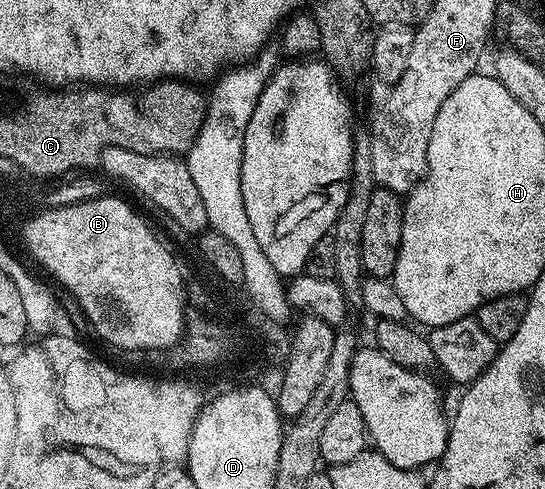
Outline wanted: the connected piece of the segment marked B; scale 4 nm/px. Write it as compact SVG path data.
M108 194L99 197L97 200L83 201L75 205L63 205L62 208L48 207L38 211L33 217L35 217L34 220L25 228L25 244L29 247L30 254L66 288L64 291L68 295L78 300L79 306L85 312L86 321L91 325L91 328L93 324L94 330L107 343L114 344L115 347L122 348L125 352L153 352L156 348L169 350L182 341L183 333L187 328L187 323L185 324L185 321L187 321L185 313L185 293L187 289L181 285L182 279L177 278L176 258L169 248L168 250L165 249L164 242L145 225L144 218L127 201L120 200L115 194Z

